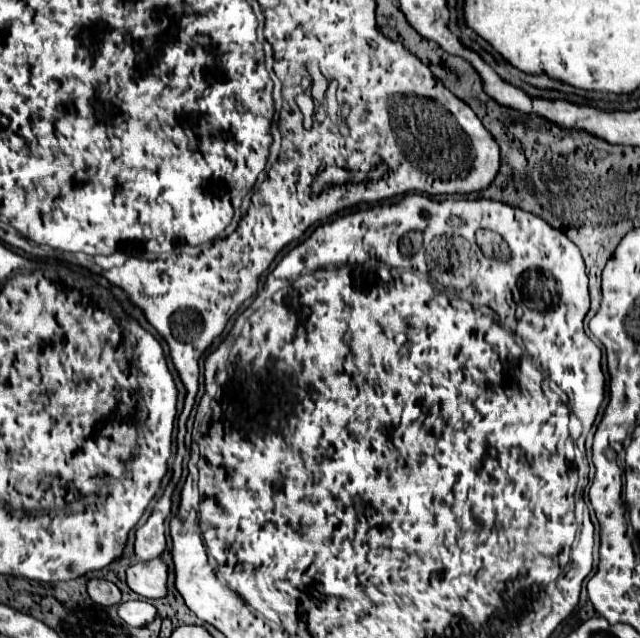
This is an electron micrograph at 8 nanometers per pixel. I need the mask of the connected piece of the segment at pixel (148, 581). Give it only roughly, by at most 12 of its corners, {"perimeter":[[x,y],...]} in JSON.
{"perimeter":[[160,558],[126,570],[128,588],[148,600],[166,596]]}

